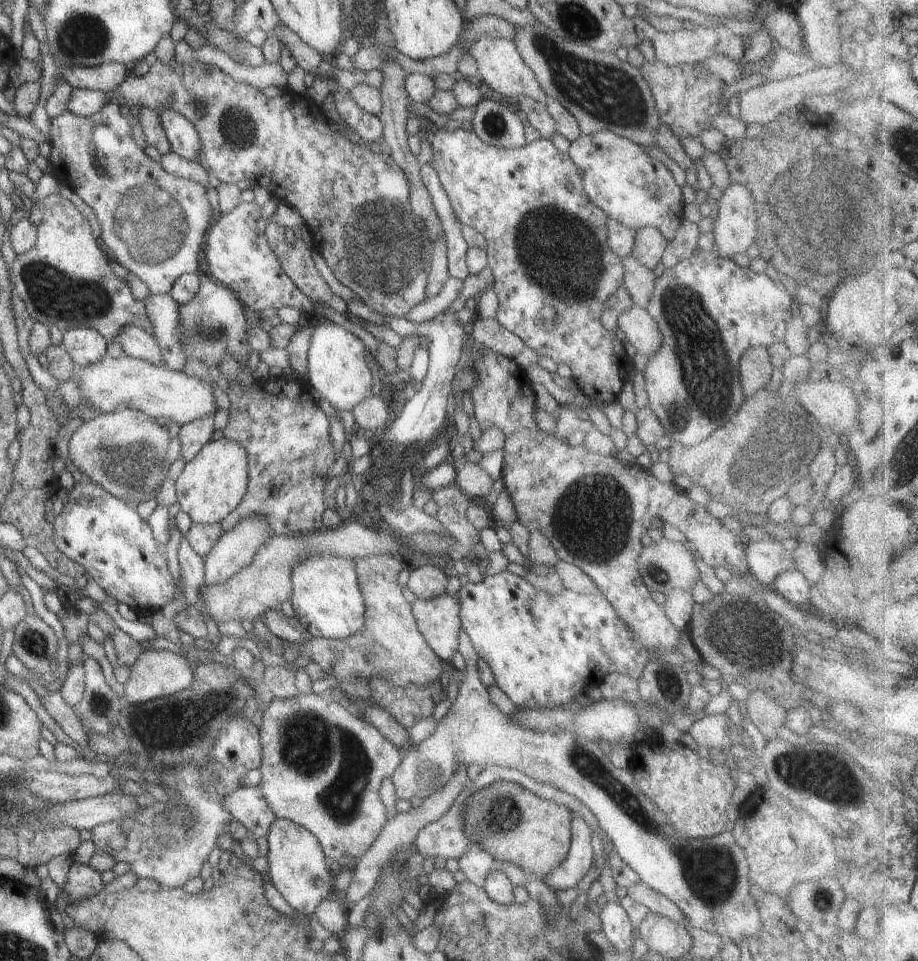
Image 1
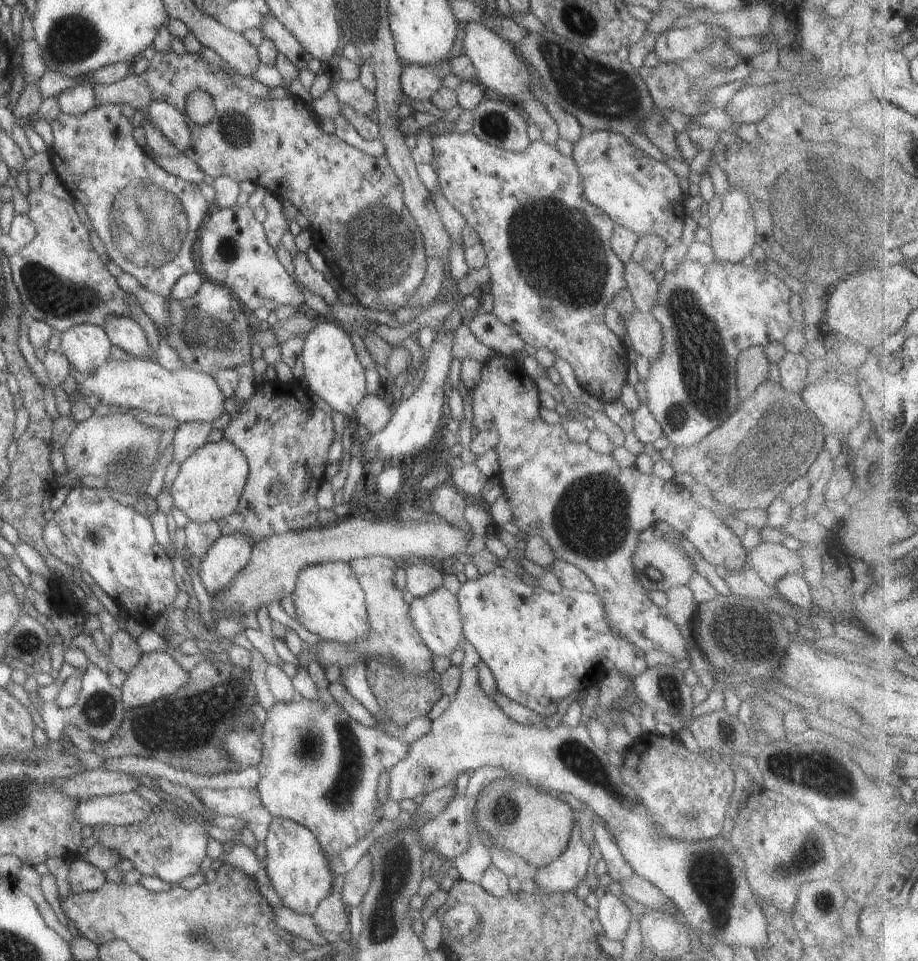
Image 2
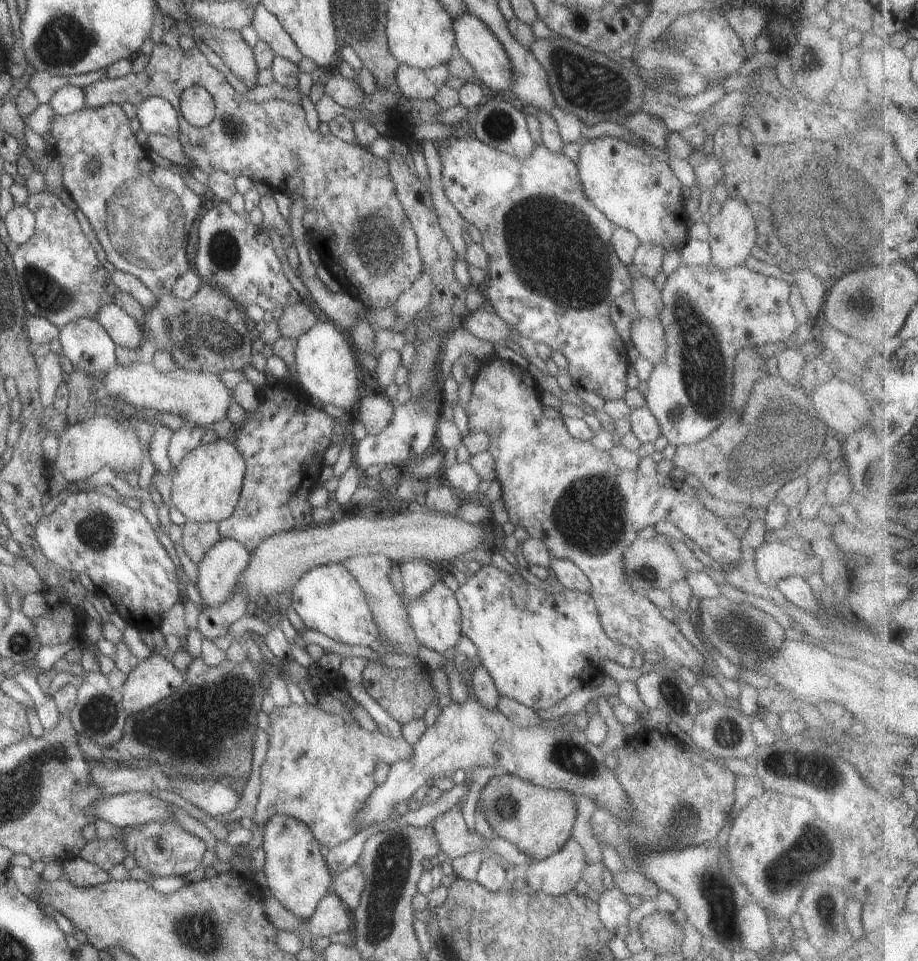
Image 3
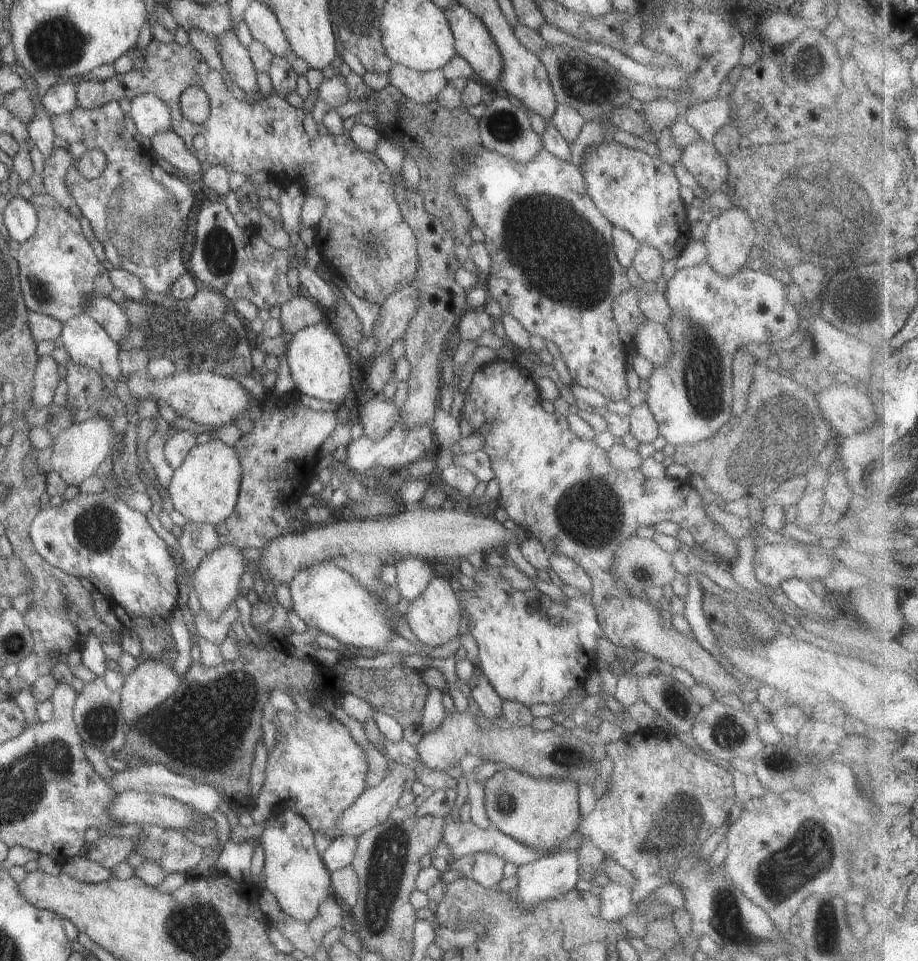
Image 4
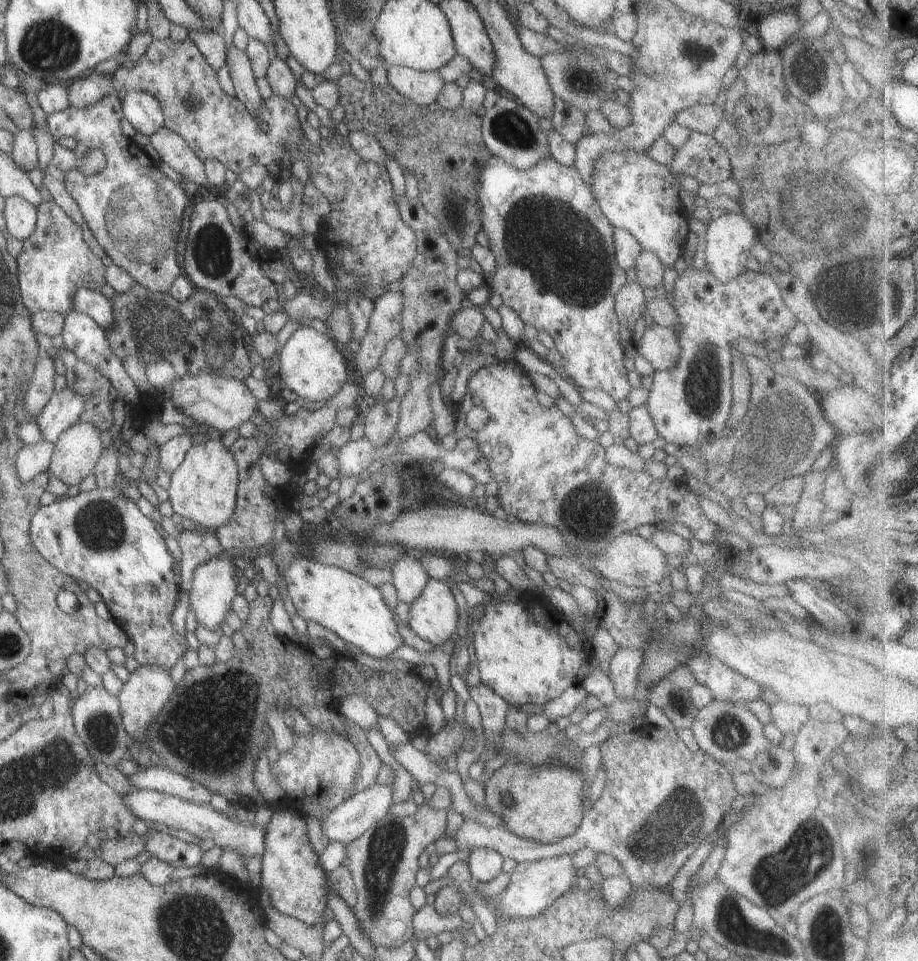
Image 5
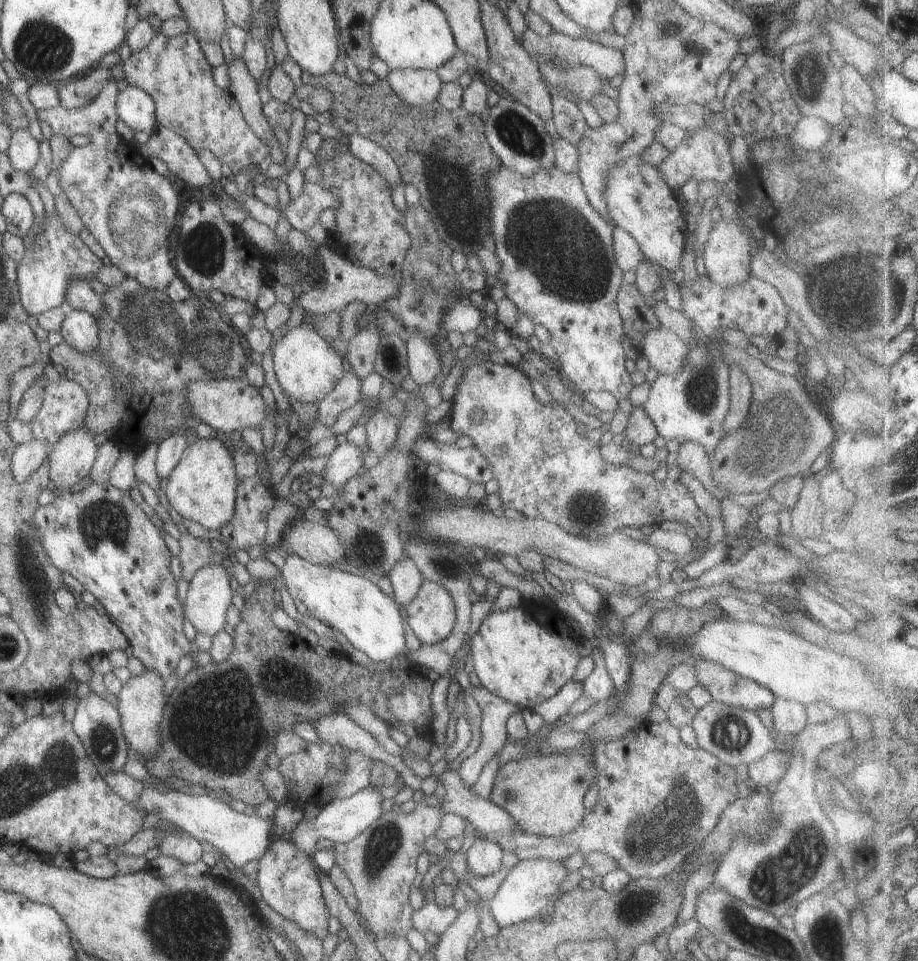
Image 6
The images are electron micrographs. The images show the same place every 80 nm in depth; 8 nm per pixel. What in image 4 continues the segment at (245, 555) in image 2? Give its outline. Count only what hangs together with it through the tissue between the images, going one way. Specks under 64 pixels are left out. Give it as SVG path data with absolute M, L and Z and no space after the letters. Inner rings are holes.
M219 545L208 552L194 568L191 577L201 609L210 617L217 618L224 608L238 596L238 582L241 574L248 570L247 563L241 551L236 546Z

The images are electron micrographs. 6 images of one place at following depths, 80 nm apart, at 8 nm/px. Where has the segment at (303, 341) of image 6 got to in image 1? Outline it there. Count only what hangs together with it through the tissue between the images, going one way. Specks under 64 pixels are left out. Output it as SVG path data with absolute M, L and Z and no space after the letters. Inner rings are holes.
M313 319L315 328L306 352L306 382L337 411L350 411L360 400L370 397L371 360L365 357L363 342L343 326L329 320Z

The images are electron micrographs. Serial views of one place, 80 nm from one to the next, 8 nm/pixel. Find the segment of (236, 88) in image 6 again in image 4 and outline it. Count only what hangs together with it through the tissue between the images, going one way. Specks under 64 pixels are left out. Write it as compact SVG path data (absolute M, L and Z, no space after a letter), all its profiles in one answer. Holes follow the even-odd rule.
M229 29L217 36L216 49L222 68L226 70L231 83L247 94L247 101L253 102L252 97L258 90L255 82L256 72L246 47L237 41L235 33Z

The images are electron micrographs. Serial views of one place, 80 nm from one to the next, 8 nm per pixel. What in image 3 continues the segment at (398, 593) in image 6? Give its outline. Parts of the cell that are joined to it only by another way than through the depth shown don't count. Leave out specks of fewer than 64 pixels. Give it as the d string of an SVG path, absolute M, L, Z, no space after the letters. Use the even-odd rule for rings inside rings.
M411 559L400 561L397 565L401 575L402 594L406 594L409 599L421 596L435 581L439 580L436 569L431 568L425 561Z

